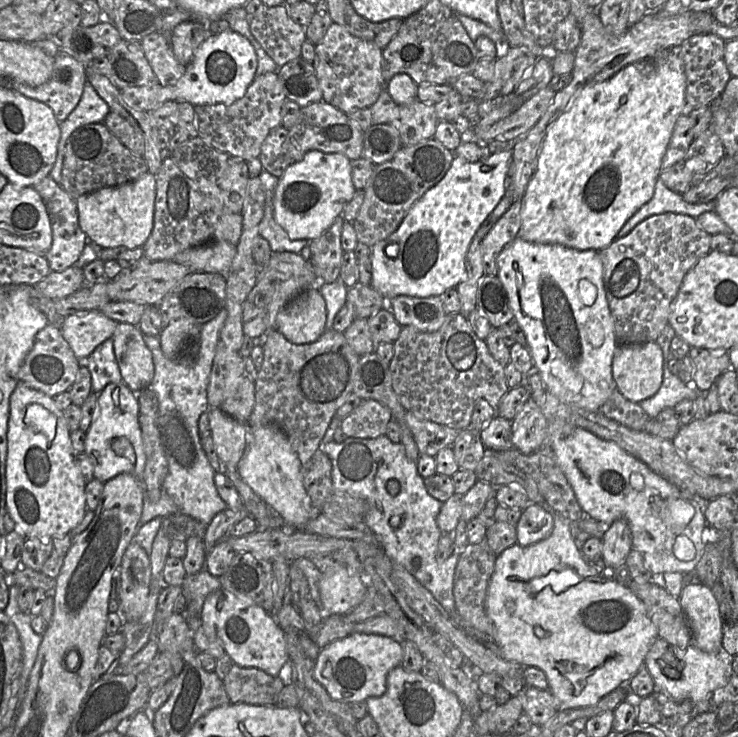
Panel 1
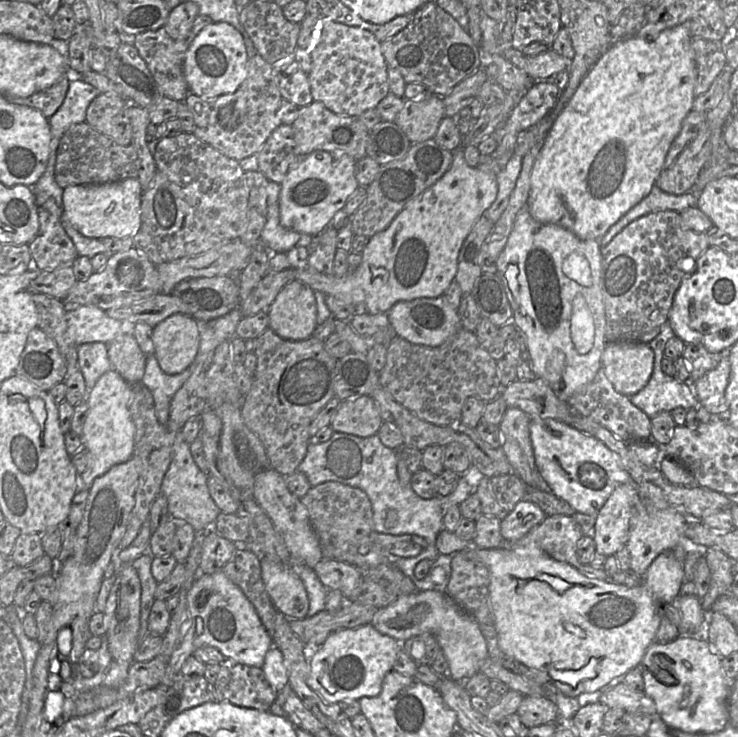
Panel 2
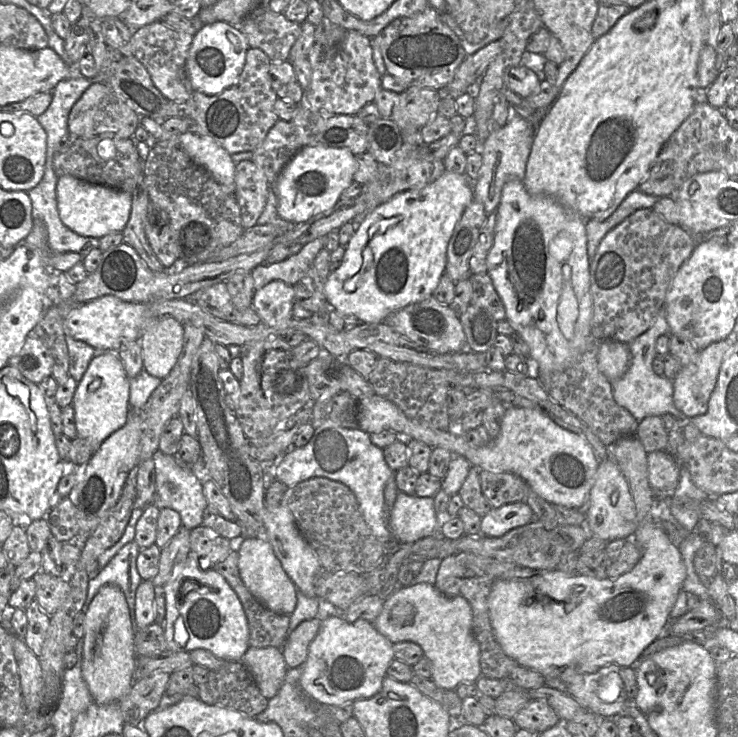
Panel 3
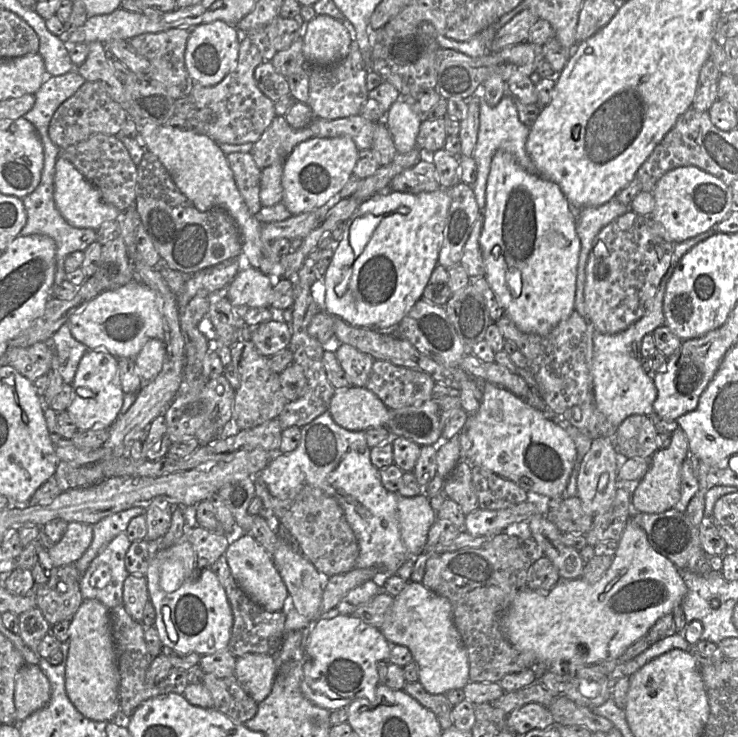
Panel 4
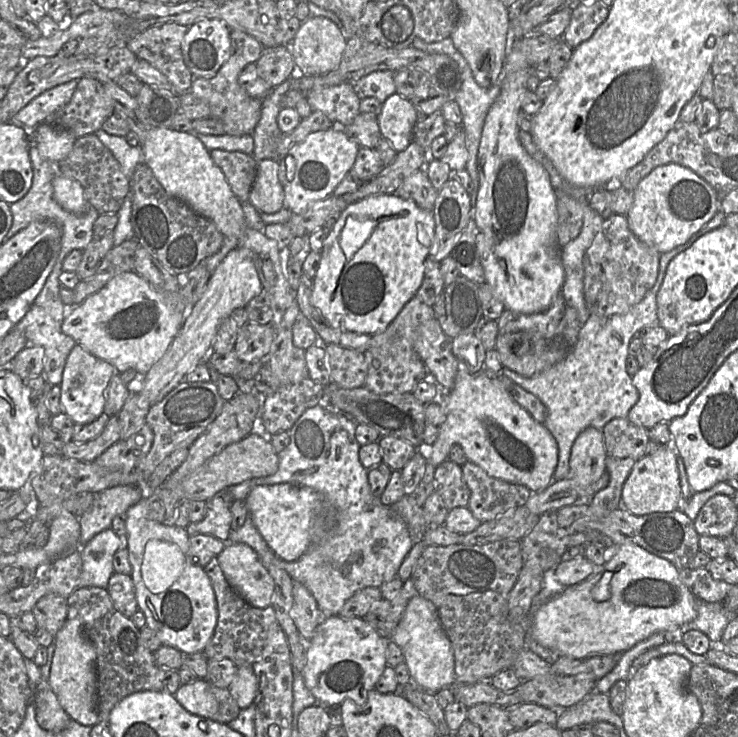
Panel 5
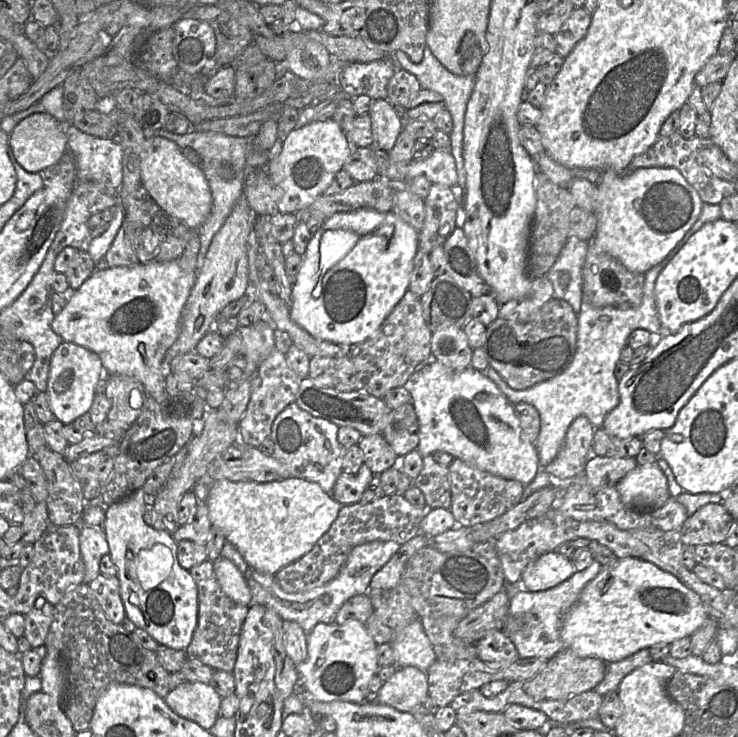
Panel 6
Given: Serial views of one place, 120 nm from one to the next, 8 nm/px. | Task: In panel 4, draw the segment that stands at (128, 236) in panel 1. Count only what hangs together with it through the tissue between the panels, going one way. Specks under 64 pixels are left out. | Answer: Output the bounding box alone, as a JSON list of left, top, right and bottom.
[54,157,122,230]

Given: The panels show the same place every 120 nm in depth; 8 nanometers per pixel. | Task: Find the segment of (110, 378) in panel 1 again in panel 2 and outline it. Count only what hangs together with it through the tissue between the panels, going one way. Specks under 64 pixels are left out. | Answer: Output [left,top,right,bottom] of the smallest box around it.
[76,343,113,392]

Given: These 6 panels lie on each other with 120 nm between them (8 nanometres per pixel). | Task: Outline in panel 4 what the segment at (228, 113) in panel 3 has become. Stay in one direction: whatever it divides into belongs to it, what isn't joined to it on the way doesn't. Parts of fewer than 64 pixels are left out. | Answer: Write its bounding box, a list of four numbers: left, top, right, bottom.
[190,38,276,143]

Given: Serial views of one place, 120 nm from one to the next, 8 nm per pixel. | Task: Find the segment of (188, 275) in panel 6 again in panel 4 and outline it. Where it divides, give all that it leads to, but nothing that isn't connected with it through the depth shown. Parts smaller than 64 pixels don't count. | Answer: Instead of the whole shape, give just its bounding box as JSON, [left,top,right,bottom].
[67,278,165,358]

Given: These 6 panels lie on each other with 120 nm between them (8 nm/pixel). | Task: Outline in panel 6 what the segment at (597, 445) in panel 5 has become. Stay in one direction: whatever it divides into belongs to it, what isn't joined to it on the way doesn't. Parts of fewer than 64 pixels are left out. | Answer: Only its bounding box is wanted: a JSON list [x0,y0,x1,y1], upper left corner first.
[564,416,596,465]

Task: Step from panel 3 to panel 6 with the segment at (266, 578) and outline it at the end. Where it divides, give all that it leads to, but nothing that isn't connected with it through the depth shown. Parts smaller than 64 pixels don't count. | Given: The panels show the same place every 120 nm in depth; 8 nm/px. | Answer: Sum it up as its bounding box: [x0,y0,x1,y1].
[213,556,251,606]

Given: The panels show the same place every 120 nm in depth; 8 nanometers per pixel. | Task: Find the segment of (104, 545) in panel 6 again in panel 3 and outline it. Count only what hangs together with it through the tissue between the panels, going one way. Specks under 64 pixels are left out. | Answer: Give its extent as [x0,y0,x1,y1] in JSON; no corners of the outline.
[82,541,143,628]

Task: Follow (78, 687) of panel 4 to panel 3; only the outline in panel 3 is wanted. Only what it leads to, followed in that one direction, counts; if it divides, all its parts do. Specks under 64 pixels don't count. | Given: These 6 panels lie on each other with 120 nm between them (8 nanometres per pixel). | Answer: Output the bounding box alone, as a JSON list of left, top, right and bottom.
[80,585,137,704]

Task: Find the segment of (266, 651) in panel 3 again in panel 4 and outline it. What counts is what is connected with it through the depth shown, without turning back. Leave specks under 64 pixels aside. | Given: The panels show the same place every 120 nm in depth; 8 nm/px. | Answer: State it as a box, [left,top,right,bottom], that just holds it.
[234,653,278,703]

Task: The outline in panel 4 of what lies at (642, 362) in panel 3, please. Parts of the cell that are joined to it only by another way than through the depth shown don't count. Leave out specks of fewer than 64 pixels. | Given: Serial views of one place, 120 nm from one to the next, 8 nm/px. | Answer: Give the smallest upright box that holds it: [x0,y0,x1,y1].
[592,234,703,427]

